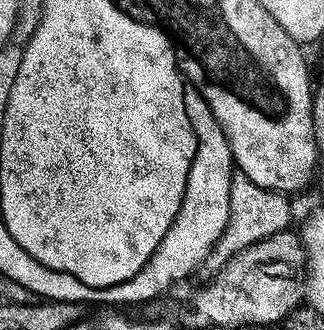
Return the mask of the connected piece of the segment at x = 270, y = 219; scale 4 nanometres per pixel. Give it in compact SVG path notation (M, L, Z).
M242 173L232 174L231 184L229 185L229 221L221 233L221 237L213 245L213 249L207 255L205 264L208 272L220 271L241 249L253 245L257 241L267 239L273 233L288 230L291 224L291 203L286 194L282 191L270 191L253 181Z

